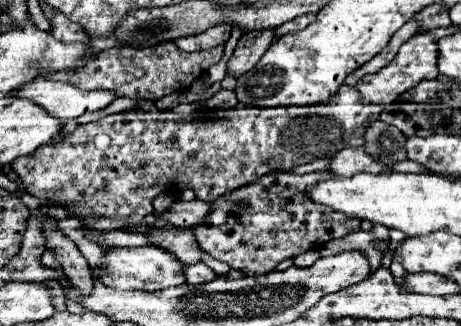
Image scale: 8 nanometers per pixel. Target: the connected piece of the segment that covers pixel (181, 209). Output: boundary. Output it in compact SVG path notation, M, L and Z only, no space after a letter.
M178 200L170 206L170 210L166 210L162 214L162 218L166 218L168 222L172 222L178 228L190 228L192 230L208 216L208 212L210 212L210 202Z

